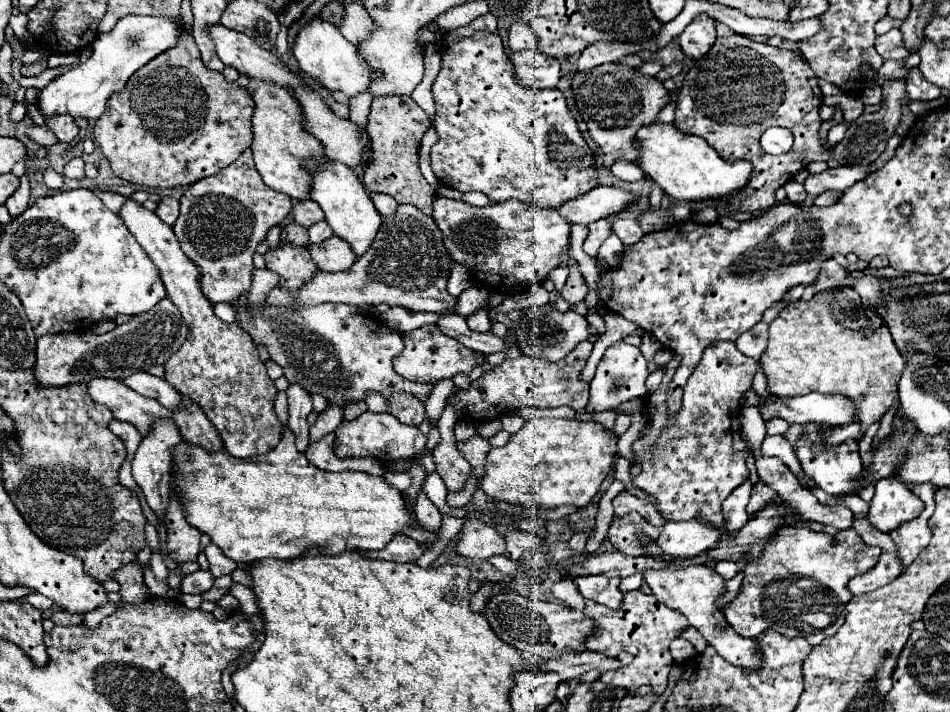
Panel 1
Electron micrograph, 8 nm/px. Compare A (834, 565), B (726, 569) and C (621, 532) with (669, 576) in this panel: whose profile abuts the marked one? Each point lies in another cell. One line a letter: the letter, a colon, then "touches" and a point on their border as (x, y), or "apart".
A: touches (733, 628)
B: touches (719, 575)
C: touches (640, 543)

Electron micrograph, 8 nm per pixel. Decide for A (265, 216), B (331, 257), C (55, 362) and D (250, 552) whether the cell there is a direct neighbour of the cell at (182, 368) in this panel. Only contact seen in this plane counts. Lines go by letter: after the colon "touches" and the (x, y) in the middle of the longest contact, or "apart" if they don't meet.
A: touches (193, 263)
B: apart
C: touches (184, 324)
D: touches (255, 454)

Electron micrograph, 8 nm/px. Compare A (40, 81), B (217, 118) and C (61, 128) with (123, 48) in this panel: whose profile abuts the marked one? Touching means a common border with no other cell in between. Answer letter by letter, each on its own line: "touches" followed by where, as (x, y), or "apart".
A: touches (54, 78)
B: touches (136, 71)
C: touches (61, 114)

